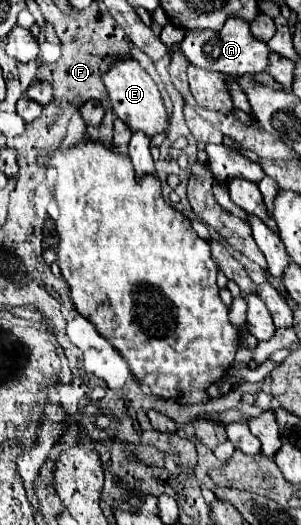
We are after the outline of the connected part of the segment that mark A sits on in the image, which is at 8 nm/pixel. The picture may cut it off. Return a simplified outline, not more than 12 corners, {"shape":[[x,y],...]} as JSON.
{"shape":[[235,16],[219,32],[187,32],[193,66],[235,78],[263,72],[267,44]]}

